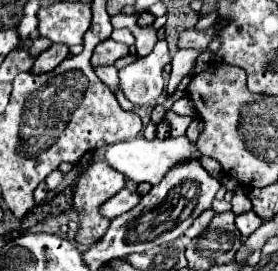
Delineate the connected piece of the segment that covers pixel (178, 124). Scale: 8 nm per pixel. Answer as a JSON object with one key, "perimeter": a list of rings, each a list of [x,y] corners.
{"perimeter":[[[168,111],[164,119],[166,119],[166,121],[172,125],[172,131],[170,131],[170,135],[174,135],[174,137],[186,135],[186,129],[188,129],[188,125],[194,121],[194,117],[182,117],[182,115],[176,115],[174,111]]]}

